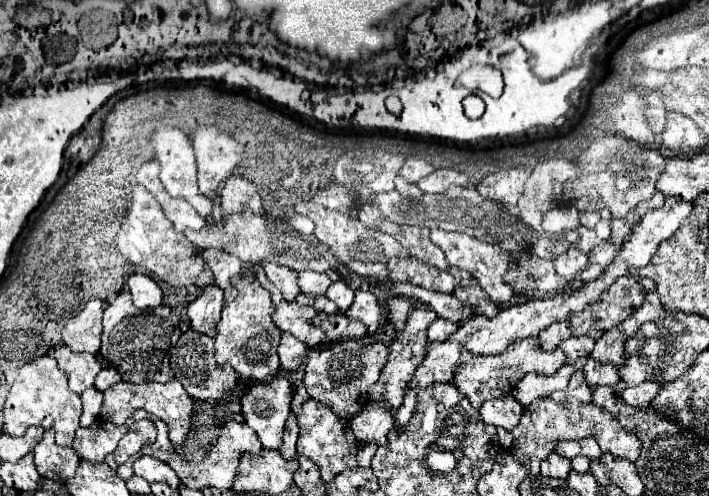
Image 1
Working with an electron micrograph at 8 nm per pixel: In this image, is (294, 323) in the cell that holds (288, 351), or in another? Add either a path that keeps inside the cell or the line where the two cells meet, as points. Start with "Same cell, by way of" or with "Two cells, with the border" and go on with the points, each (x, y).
Two cells, with the border (282, 332), (294, 335), (299, 341), (305, 343), (309, 349)

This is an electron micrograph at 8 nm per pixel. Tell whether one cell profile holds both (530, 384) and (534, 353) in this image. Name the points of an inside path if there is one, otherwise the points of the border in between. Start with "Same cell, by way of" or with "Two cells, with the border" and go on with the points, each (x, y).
Two cells, with the border (511, 391), (525, 375), (536, 373), (537, 375), (550, 377), (555, 375), (565, 364)

